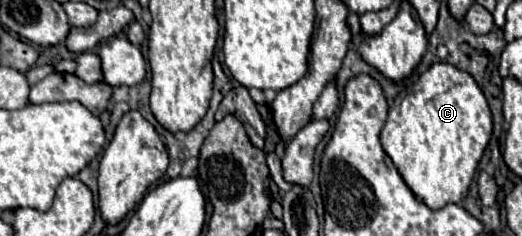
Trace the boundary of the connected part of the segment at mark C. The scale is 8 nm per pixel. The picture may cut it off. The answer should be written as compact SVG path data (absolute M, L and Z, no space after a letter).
M439 61L413 85L399 91L381 131L381 145L409 189L431 209L441 209L467 195L491 131L491 111L475 79L455 65Z

